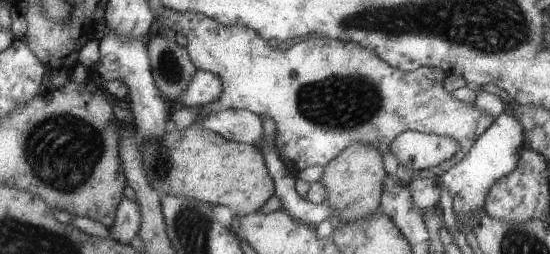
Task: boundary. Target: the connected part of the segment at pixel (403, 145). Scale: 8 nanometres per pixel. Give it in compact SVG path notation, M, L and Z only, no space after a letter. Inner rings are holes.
M407 130L391 141L389 148L408 170L427 169L451 160L458 145L447 136Z

